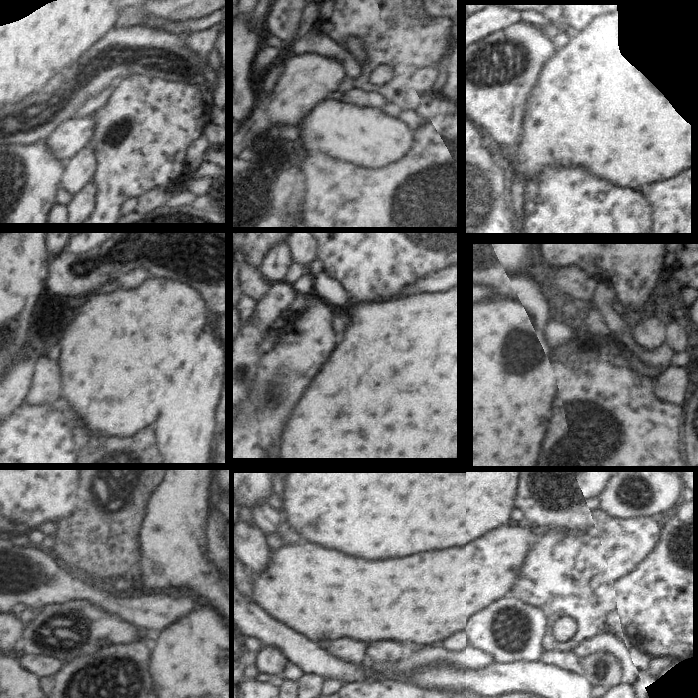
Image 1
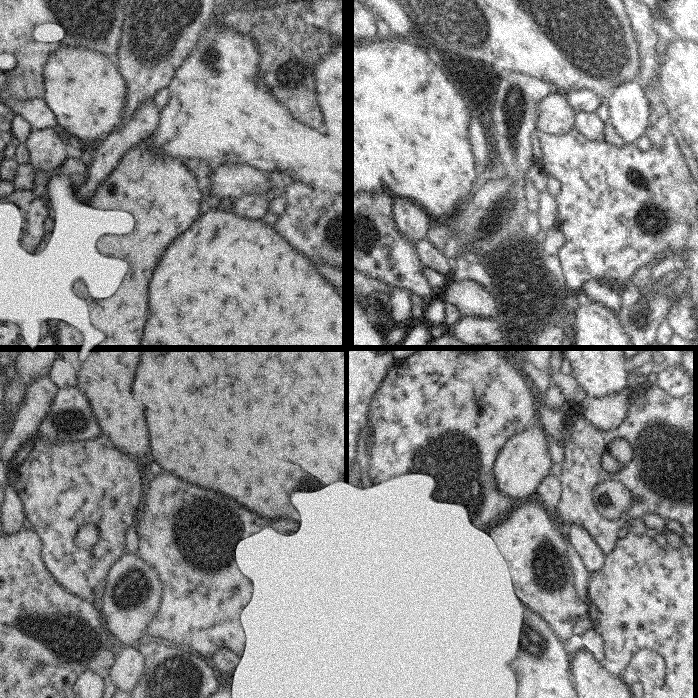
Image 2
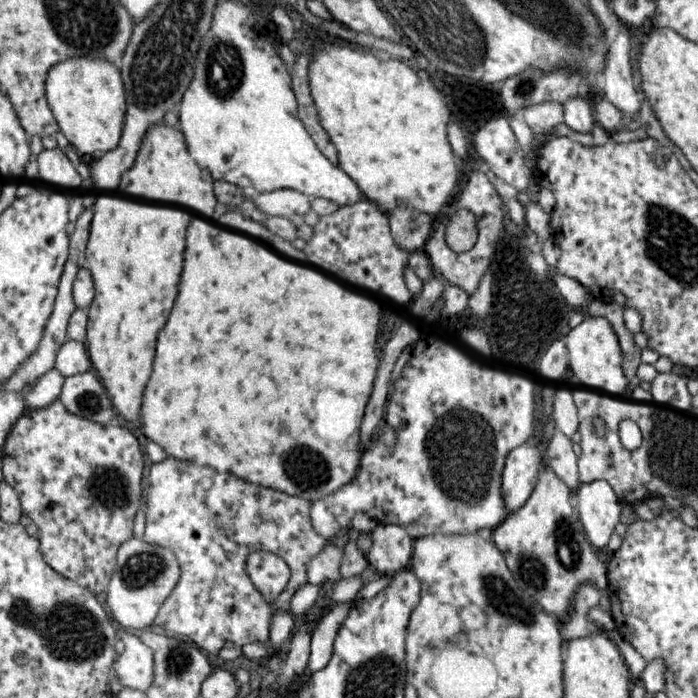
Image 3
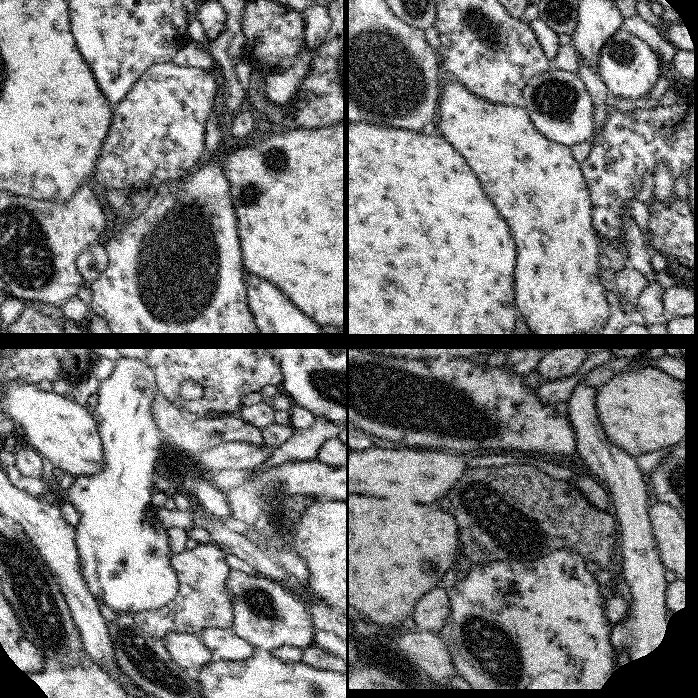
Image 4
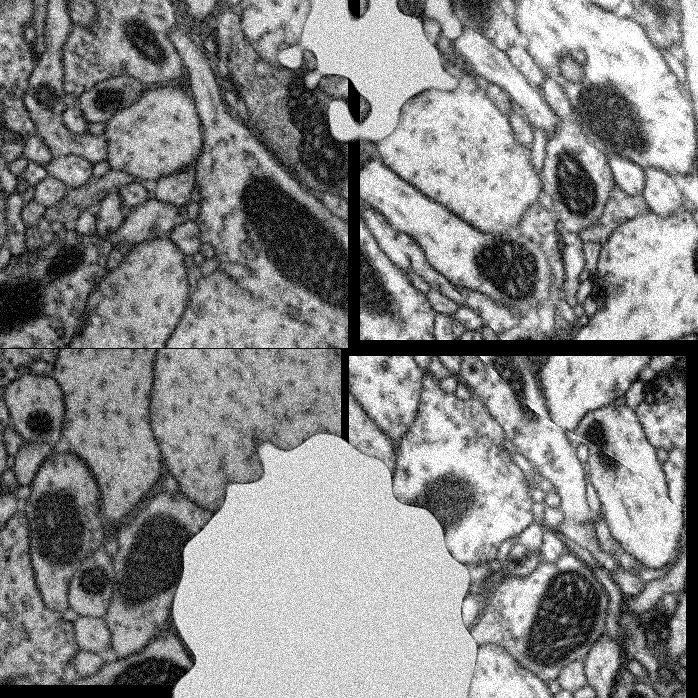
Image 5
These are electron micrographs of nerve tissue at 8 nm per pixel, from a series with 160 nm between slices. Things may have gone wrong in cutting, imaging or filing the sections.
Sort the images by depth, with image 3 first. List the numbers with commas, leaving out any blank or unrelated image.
3, 2, 1, 4, 5

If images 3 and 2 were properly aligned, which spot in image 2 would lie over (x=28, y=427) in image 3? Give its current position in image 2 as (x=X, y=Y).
(x=27, y=443)

